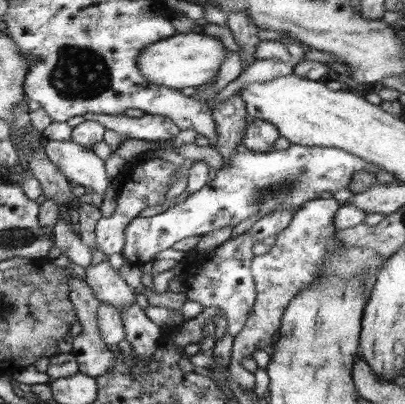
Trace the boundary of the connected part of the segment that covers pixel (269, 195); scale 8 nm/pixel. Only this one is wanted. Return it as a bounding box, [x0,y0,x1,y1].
[120,144,380,266]

